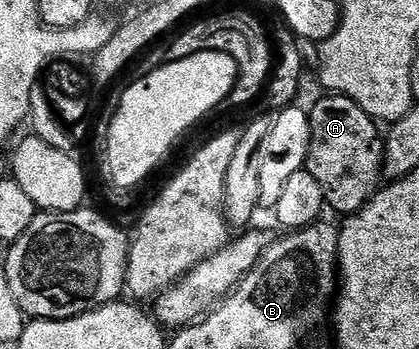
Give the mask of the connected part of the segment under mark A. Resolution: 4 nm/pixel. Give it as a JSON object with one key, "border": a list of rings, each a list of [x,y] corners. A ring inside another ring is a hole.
{"border":[[[333,93],[327,94],[325,97],[327,99],[320,100],[319,103],[315,105],[314,111],[312,107],[312,110],[309,112],[310,124],[312,125],[312,141],[310,142],[310,152],[306,158],[304,170],[308,173],[312,173],[312,177],[316,177],[316,181],[320,184],[320,189],[324,189],[324,197],[326,198],[329,210],[331,212],[333,210],[339,211],[339,213],[342,214],[342,217],[349,217],[355,215],[365,203],[370,202],[371,197],[379,190],[380,182],[378,183],[378,179],[381,180],[383,178],[382,149],[384,146],[384,135],[381,130],[378,132],[379,124],[376,120],[368,113],[364,113],[364,109],[360,109],[360,105],[356,105],[356,101],[352,101],[346,95],[335,95]]]}

